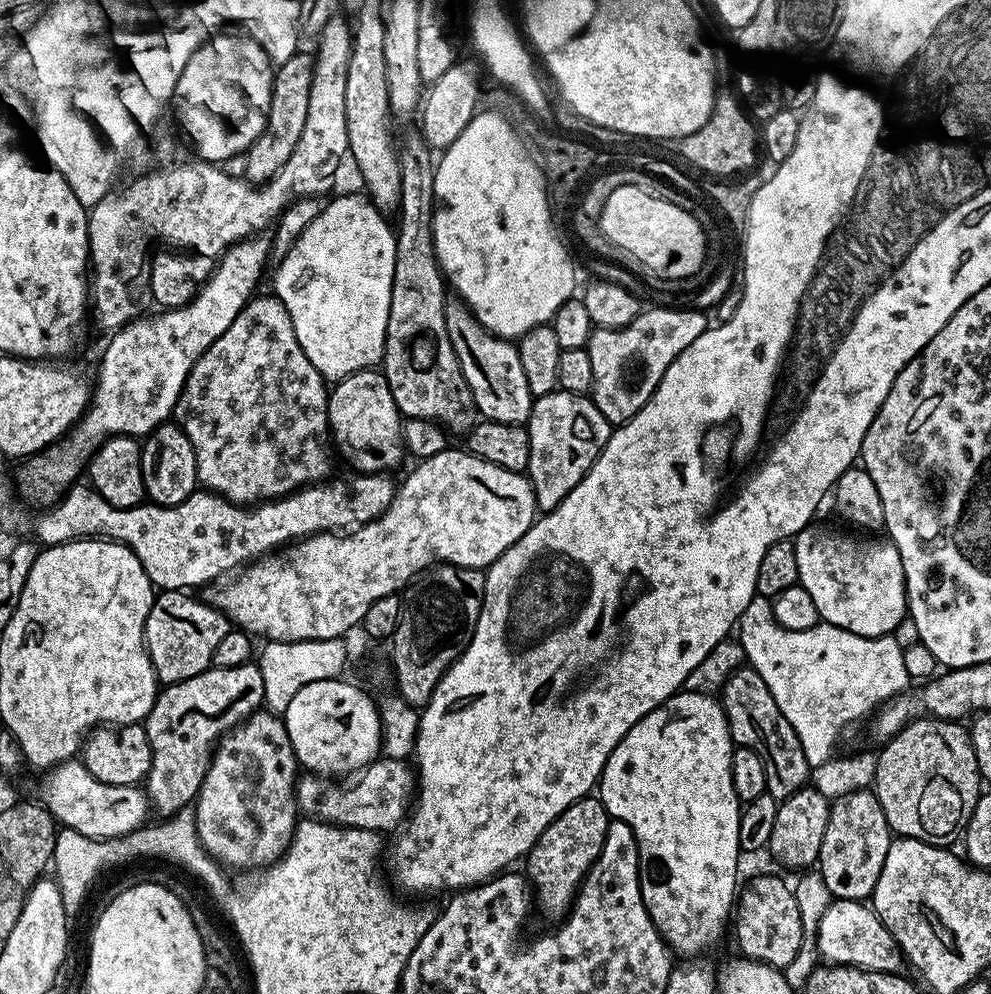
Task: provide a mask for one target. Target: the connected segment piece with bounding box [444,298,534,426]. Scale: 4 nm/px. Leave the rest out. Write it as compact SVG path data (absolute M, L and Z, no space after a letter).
M452 298L444 305L446 314L446 334L450 334L450 342L454 346L454 354L458 358L458 366L462 366L462 374L466 378L466 386L470 386L470 394L476 403L476 411L484 420L493 420L499 424L527 425L528 416L532 413L530 385L526 382L526 370L522 370L520 349L511 340L503 336L493 336L476 320L472 309L459 298Z

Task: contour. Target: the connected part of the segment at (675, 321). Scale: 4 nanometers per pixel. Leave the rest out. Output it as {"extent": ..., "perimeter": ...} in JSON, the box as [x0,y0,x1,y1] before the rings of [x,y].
{"extent":[588,307,708,424],"perimeter":[[[645,307],[625,328],[593,327],[592,337],[588,340],[590,363],[594,365],[594,382],[590,399],[598,406],[600,413],[609,424],[625,424],[654,394],[662,374],[698,338],[708,329],[708,318],[703,311],[687,312],[684,308],[648,308]]]}

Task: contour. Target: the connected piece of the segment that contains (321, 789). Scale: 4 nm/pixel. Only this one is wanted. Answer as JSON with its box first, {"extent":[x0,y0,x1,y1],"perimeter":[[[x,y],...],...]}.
{"extent":[294,756,414,834],"perimeter":[[[384,756],[360,769],[355,779],[301,775],[294,785],[294,799],[297,809],[305,817],[319,818],[333,826],[392,834],[405,823],[409,815],[414,800],[414,772],[408,760]]]}

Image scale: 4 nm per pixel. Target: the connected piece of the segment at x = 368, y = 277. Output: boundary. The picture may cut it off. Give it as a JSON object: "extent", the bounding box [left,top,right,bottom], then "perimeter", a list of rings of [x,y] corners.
{"extent":[274,196,396,381],"perimeter":[[[340,196],[337,200],[329,199],[324,205],[322,214],[302,230],[302,234],[292,243],[290,250],[278,261],[276,267],[276,288],[274,295],[286,306],[286,314],[290,314],[290,322],[294,322],[294,334],[298,338],[298,346],[310,358],[310,362],[320,371],[320,375],[329,381],[343,380],[344,377],[363,372],[379,365],[384,359],[384,343],[386,342],[386,322],[390,318],[390,290],[394,286],[394,258],[396,257],[396,232],[387,224],[385,213],[372,205],[372,201],[360,196]]]}

